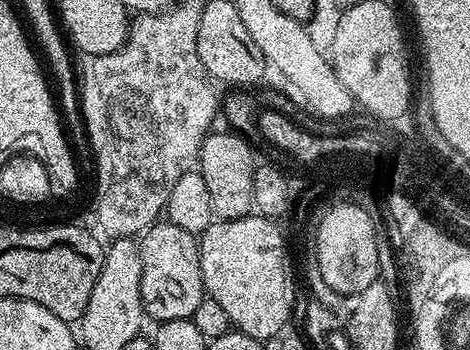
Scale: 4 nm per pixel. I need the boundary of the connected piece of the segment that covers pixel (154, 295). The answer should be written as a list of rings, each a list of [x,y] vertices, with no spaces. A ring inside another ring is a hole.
[[[155,222],[141,237],[140,249],[143,266],[143,273],[140,274],[140,298],[143,299],[145,315],[150,320],[154,319],[154,322],[191,319],[206,291],[195,233],[180,230],[180,226],[169,222]]]

